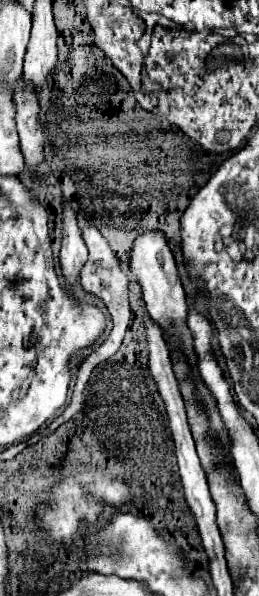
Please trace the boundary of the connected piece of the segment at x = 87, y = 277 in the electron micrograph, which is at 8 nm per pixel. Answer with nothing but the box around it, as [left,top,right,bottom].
[56,227,132,427]

